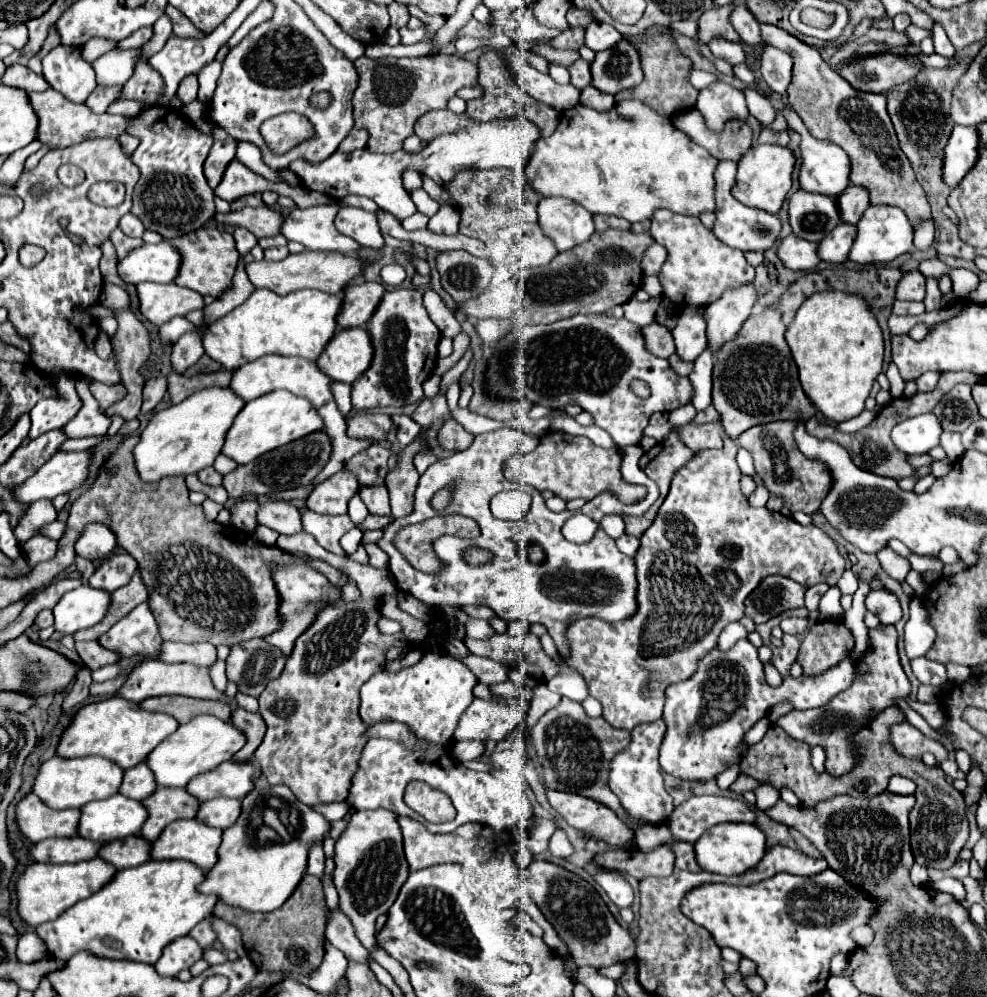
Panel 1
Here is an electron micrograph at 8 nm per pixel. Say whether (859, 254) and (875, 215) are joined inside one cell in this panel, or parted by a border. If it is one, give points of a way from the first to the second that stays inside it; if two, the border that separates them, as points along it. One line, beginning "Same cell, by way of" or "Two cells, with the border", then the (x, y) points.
Same cell, by way of (869, 235)

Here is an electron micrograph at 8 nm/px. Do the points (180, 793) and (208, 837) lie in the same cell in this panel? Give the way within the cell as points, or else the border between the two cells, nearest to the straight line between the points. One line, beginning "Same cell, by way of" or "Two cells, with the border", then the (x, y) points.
Two cells, with the border (151, 843), (154, 840), (156, 840), (156, 838), (164, 831), (164, 828), (168, 827), (168, 824), (175, 823), (176, 820), (195, 818)

